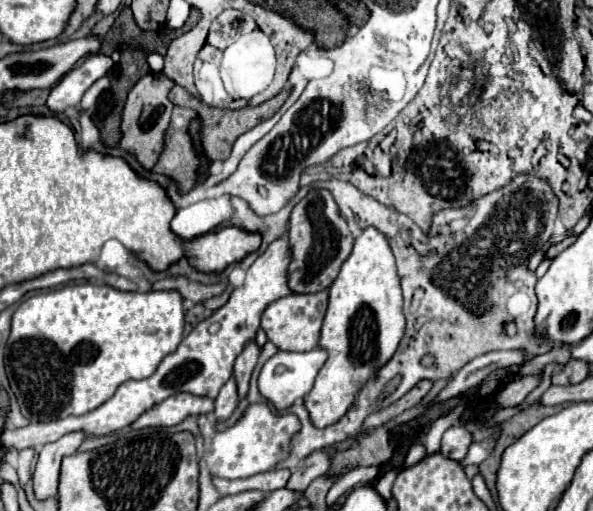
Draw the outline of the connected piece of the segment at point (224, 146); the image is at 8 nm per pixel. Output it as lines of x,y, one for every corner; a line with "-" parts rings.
174,85
172,91
170,91
170,101
172,101
174,105
178,105
178,107
190,107
190,109
194,109
194,111
198,113
198,117
200,117
200,121
202,121
200,143
202,143
204,153
206,153
206,157
208,157
210,161
224,161
224,159
228,159
234,141
236,141
242,133
246,133
248,129
256,127
260,121
272,117
272,115
282,107
282,103
286,101
286,97
288,97
288,89
280,91
276,97
272,97
270,101
264,101
262,105
256,105
256,107
248,105
248,107
244,107
244,109
228,111
228,109
216,109
216,107
204,105
200,99
192,97
192,95
190,95
184,87
180,87
180,85

